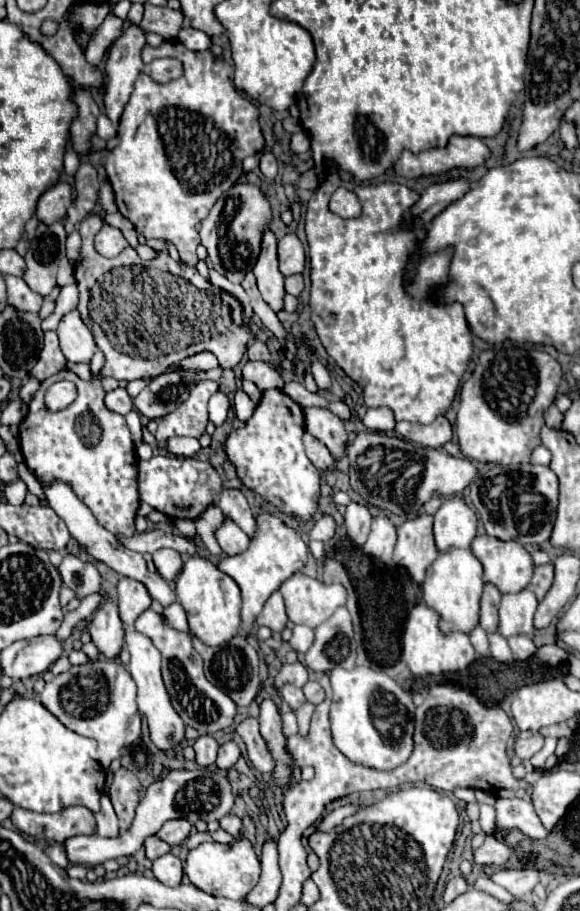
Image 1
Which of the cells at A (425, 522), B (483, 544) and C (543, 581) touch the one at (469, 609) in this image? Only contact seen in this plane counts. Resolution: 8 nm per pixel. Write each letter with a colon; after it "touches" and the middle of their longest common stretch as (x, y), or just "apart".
A: touches (428, 568)
B: touches (480, 563)
C: apart

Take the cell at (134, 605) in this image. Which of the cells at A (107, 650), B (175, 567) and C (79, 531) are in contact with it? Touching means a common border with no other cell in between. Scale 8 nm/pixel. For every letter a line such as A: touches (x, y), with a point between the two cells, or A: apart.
A: touches (119, 615)
B: apart
C: touches (141, 582)

